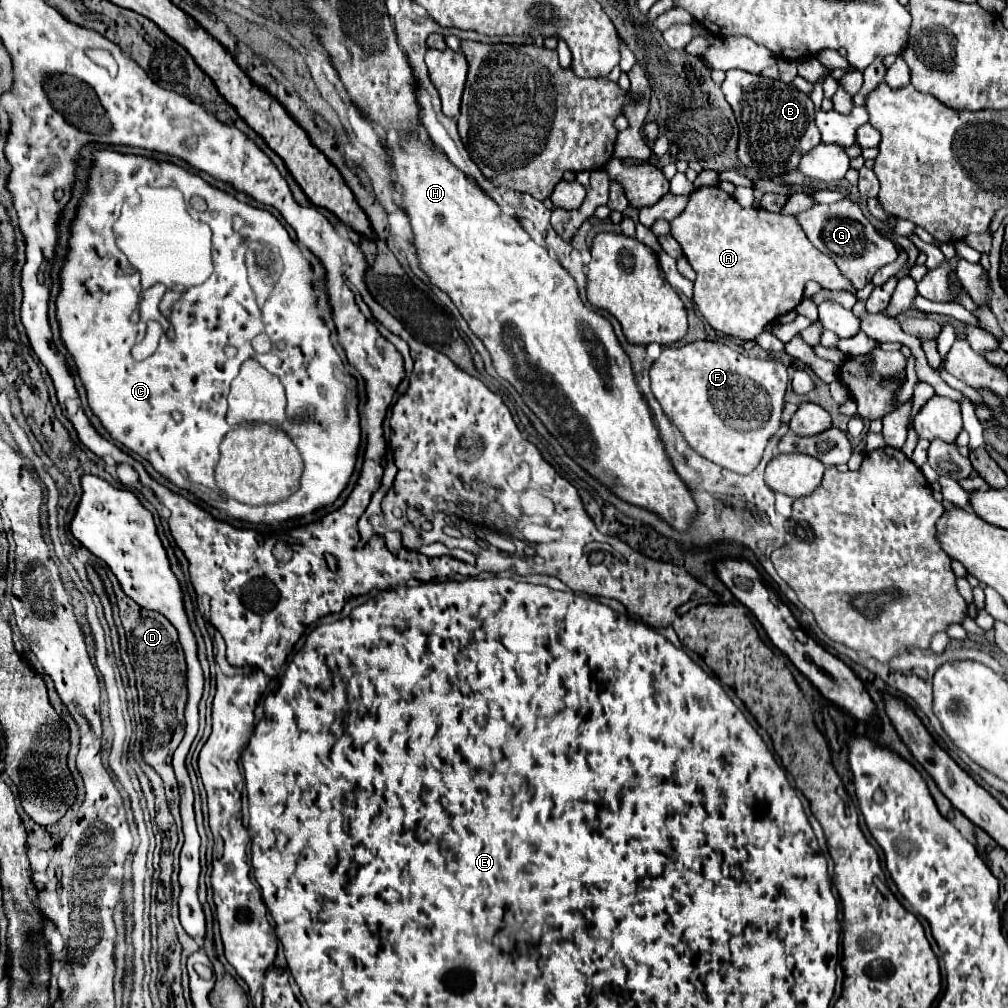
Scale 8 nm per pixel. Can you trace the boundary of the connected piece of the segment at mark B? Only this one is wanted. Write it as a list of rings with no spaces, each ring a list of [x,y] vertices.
[[[732,69],[726,71],[722,93],[740,127],[736,155],[742,165],[754,169],[760,177],[778,179],[798,169],[802,155],[822,143],[820,131],[814,125],[814,103],[792,83]]]

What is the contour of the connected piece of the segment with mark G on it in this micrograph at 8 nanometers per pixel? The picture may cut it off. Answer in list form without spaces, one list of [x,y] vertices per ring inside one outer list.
[[[842,199],[832,205],[814,205],[802,213],[796,213],[794,217],[798,225],[804,229],[804,233],[808,235],[810,243],[818,251],[824,251],[826,255],[830,255],[840,267],[842,275],[848,277],[856,289],[862,289],[866,283],[870,283],[872,275],[880,267],[896,261],[898,257],[894,243],[882,237],[874,229],[874,225],[864,217],[860,207],[850,199]]]

